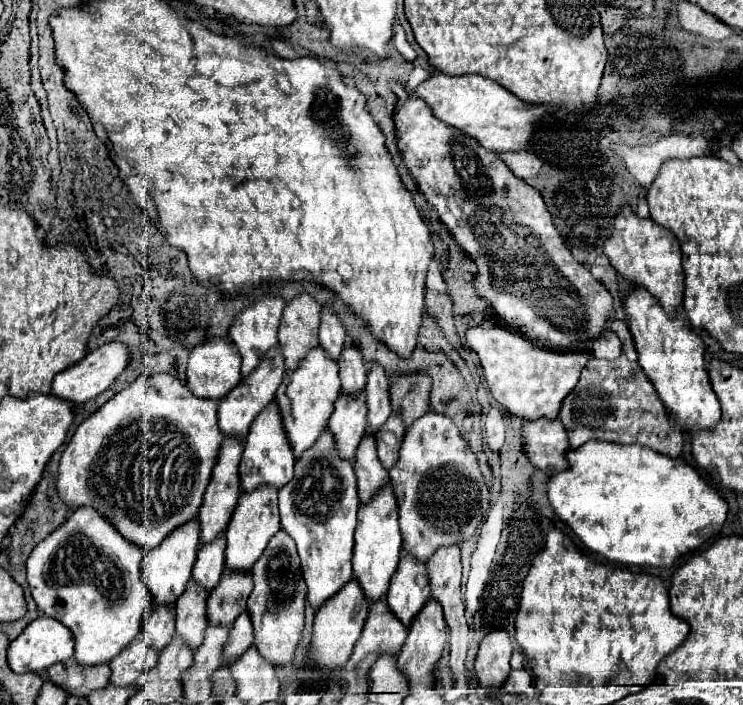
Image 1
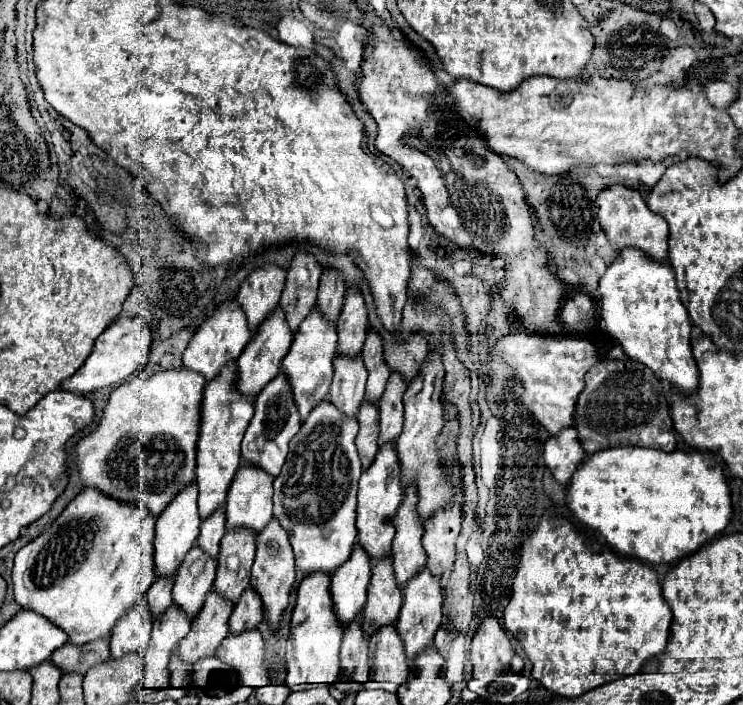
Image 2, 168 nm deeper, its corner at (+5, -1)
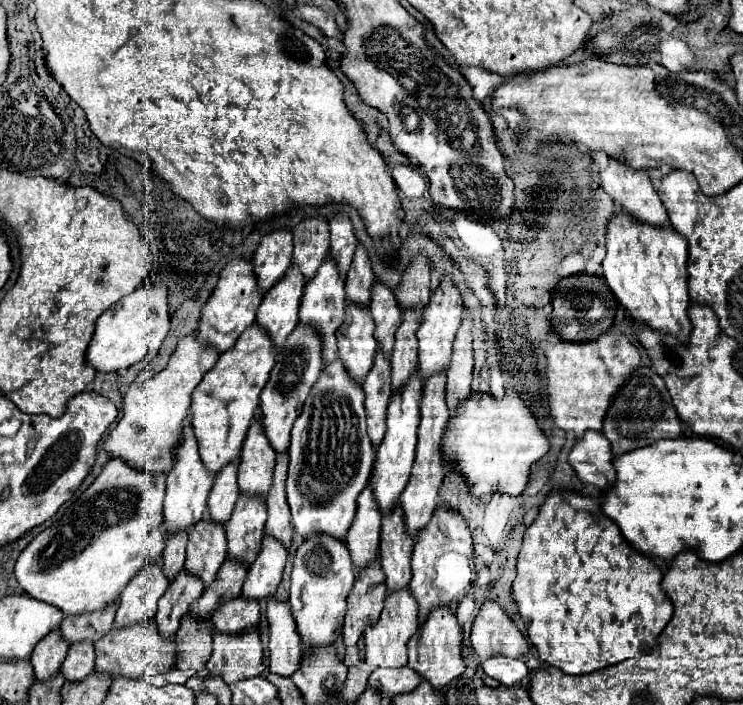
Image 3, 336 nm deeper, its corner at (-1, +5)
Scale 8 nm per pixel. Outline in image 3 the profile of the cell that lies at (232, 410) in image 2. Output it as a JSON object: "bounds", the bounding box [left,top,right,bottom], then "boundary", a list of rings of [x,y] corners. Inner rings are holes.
{"bounds":[191,325,277,473],"boundary":[[[251,325],[251,329],[245,329],[239,335],[239,341],[227,353],[219,355],[215,367],[197,385],[191,403],[191,423],[199,443],[201,459],[211,473],[221,471],[225,465],[233,463],[235,457],[239,457],[251,417],[255,417],[259,407],[259,393],[267,383],[269,371],[275,365],[275,357],[277,349],[271,349],[267,333],[263,333],[259,325]]]}

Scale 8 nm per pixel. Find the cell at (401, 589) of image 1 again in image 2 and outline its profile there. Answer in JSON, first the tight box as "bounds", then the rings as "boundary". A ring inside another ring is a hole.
{"bounds":[391,487,425,587],"boundary":[[[409,487],[405,491],[403,503],[395,517],[395,539],[391,547],[391,559],[393,559],[393,571],[397,585],[403,587],[409,579],[419,575],[425,567],[425,551],[421,547],[421,535],[423,525],[419,515],[415,513],[417,493],[415,487]]]}

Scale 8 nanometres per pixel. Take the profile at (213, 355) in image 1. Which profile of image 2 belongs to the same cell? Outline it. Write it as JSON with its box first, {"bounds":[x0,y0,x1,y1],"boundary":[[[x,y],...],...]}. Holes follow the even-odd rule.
{"bounds":[183,301,251,381],"boundary":[[[227,301],[227,303],[219,305],[213,311],[213,315],[199,325],[197,333],[193,335],[191,343],[187,345],[187,349],[183,353],[183,367],[201,373],[207,381],[213,381],[223,367],[227,367],[229,363],[237,361],[237,357],[241,357],[241,353],[249,341],[251,341],[251,331],[247,327],[245,315],[241,313],[241,309],[237,307],[235,301]]]}

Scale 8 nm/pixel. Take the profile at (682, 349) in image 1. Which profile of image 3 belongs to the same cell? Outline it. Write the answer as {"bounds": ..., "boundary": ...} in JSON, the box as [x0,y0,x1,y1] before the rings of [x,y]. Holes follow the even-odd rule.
{"bounds":[605,211,691,341],"boundary":[[[623,211],[611,215],[605,239],[605,281],[619,303],[627,309],[629,317],[637,323],[649,325],[651,329],[673,333],[681,341],[687,341],[691,333],[691,321],[687,315],[687,239],[669,223],[663,227],[653,227]]]}

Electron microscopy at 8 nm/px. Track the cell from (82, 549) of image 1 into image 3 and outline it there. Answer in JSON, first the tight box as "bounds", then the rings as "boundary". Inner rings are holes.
{"bounds":[15,459,165,615],"boundary":[[[111,459],[89,489],[65,511],[65,515],[41,531],[19,555],[15,563],[15,577],[19,585],[33,599],[49,603],[65,615],[91,613],[117,601],[123,587],[141,571],[145,561],[157,561],[163,555],[163,497],[165,475],[153,475],[151,471],[127,465],[123,459]]]}

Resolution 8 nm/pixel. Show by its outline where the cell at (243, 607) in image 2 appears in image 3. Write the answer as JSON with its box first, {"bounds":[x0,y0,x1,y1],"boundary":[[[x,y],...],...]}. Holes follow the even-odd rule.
{"bounds":[243,537,287,599],"boundary":[[[263,537],[261,553],[255,559],[255,565],[247,571],[247,579],[243,583],[243,597],[245,599],[267,599],[275,593],[285,561],[287,561],[287,549],[275,541],[275,537]]]}

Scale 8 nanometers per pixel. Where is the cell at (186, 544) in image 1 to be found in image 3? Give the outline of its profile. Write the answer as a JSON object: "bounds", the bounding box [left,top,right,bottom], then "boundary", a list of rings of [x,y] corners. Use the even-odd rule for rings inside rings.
{"bounds":[165,421,213,533],"boundary":[[[187,421],[187,425],[183,425],[183,437],[179,439],[179,445],[175,449],[175,465],[171,471],[167,471],[167,493],[165,493],[165,531],[173,533],[173,531],[183,531],[193,527],[205,513],[207,509],[207,495],[209,489],[213,485],[211,473],[207,473],[207,467],[203,465],[199,451],[197,451],[197,441],[191,429],[191,421]]]}

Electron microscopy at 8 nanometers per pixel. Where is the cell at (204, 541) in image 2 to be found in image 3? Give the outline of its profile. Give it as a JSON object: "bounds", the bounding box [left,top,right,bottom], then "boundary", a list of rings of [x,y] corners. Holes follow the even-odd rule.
{"bounds":[207,463,239,523],"boundary":[[[231,463],[227,469],[223,469],[223,473],[215,475],[215,483],[213,483],[209,499],[207,499],[207,507],[209,507],[213,521],[225,523],[225,521],[229,521],[229,517],[233,513],[233,507],[239,497],[235,469],[237,469],[237,465]]]}

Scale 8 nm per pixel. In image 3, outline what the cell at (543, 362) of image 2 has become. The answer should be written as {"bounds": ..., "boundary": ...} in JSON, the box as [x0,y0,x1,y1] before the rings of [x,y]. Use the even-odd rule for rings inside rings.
{"bounds":[541,333,639,437],"boundary":[[[603,333],[587,343],[549,343],[543,341],[541,349],[547,353],[547,379],[549,379],[549,407],[553,421],[563,429],[583,437],[585,431],[601,431],[603,417],[619,389],[631,379],[639,367],[639,349],[629,343],[625,335]]]}

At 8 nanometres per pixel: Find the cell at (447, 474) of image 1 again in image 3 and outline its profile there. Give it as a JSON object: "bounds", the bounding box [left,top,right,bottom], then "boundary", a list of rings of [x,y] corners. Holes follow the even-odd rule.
{"bounds":[417,277,463,381],"boundary":[[[445,277],[437,283],[435,291],[431,293],[431,301],[425,309],[423,315],[423,323],[417,331],[417,339],[419,339],[419,377],[425,381],[429,375],[447,369],[449,361],[451,361],[451,349],[453,349],[453,339],[455,339],[455,331],[461,325],[461,315],[463,315],[463,299],[461,293],[455,285],[455,281],[451,277]]]}

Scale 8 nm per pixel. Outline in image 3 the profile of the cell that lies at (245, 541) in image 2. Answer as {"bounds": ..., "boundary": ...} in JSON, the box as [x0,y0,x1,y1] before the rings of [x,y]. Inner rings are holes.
{"bounds":[227,493,267,561],"boundary":[[[243,493],[237,499],[237,505],[231,513],[231,519],[227,521],[227,541],[229,541],[229,557],[237,561],[255,561],[255,557],[261,551],[261,541],[263,541],[263,529],[267,521],[267,509],[265,501],[251,501],[251,497],[243,497]]]}

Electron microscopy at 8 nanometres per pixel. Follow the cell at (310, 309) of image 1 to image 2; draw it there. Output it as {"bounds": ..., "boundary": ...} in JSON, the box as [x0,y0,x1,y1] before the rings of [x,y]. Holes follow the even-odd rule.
{"bounds":[279,253,323,335],"boundary":[[[297,253],[295,259],[291,261],[279,307],[283,309],[287,325],[293,335],[299,331],[301,321],[315,307],[321,273],[323,269],[317,265],[313,255]]]}

